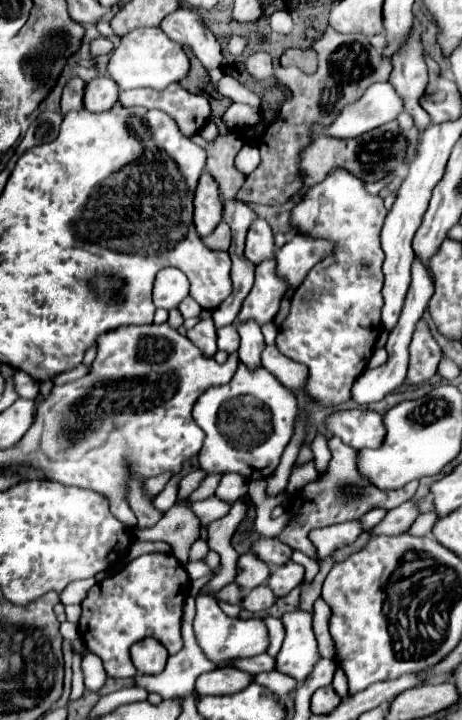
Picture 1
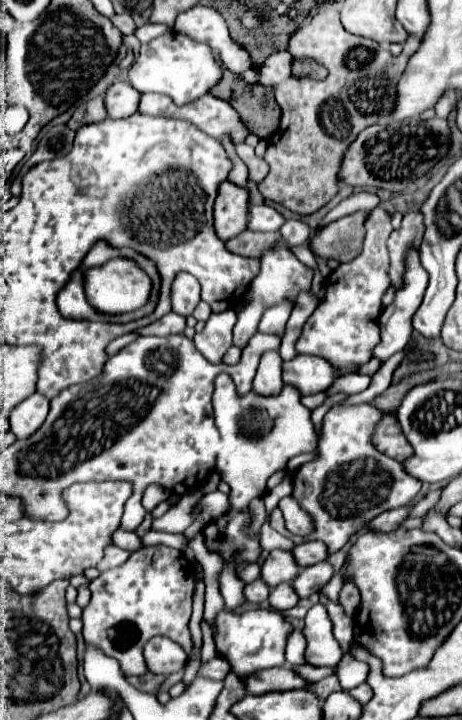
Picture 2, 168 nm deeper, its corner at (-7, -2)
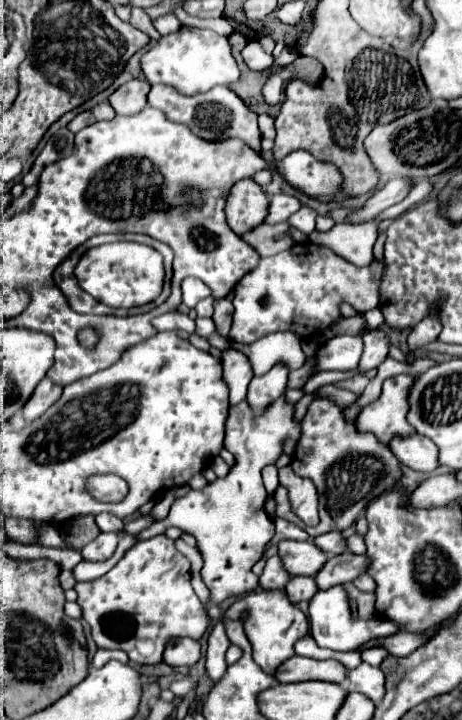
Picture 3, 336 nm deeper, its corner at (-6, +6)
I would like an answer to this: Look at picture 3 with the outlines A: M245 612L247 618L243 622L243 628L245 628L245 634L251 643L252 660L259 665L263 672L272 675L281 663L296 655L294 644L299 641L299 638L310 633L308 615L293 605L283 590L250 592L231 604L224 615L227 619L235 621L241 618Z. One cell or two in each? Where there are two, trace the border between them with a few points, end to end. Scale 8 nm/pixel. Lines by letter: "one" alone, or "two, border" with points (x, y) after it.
A: one

